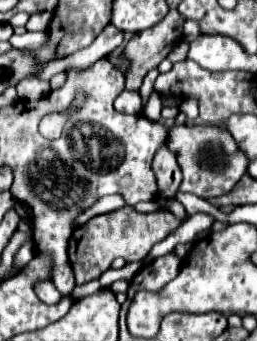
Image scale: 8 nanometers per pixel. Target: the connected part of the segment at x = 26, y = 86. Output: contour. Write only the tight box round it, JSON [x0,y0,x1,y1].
[17,78,51,100]

